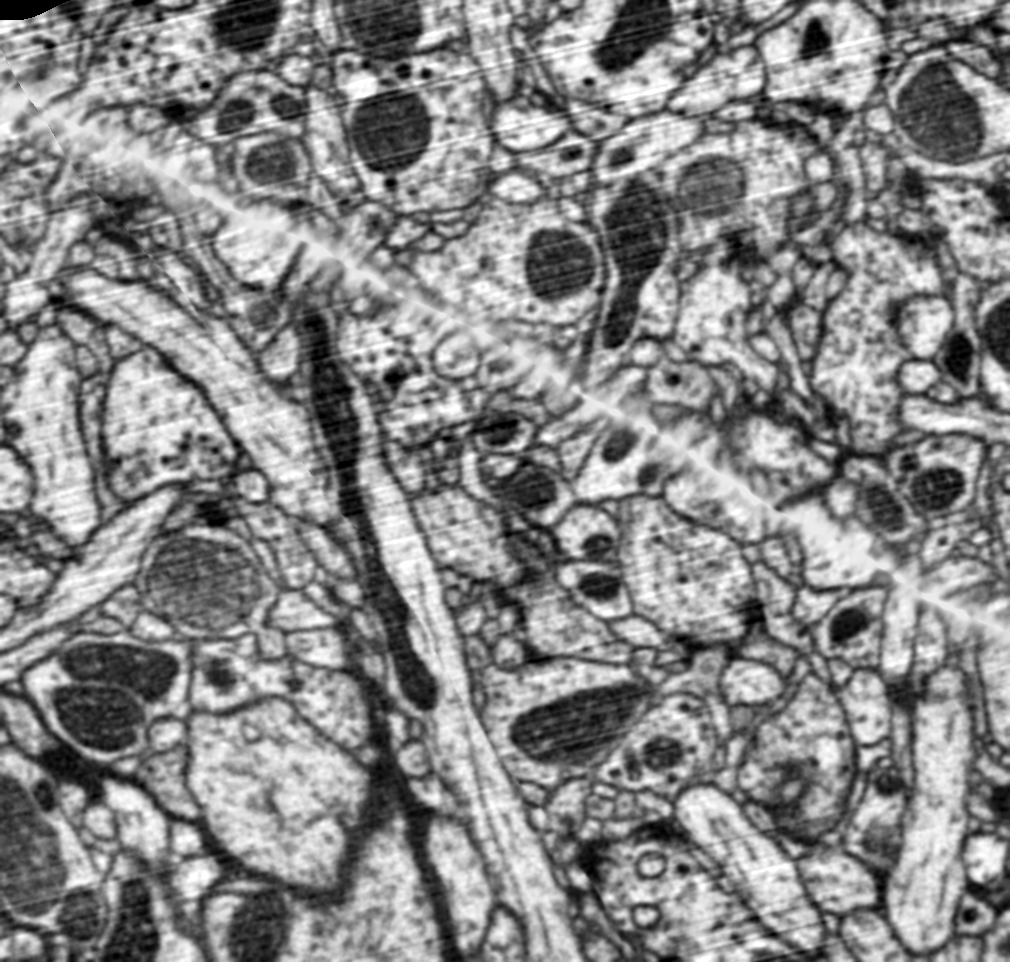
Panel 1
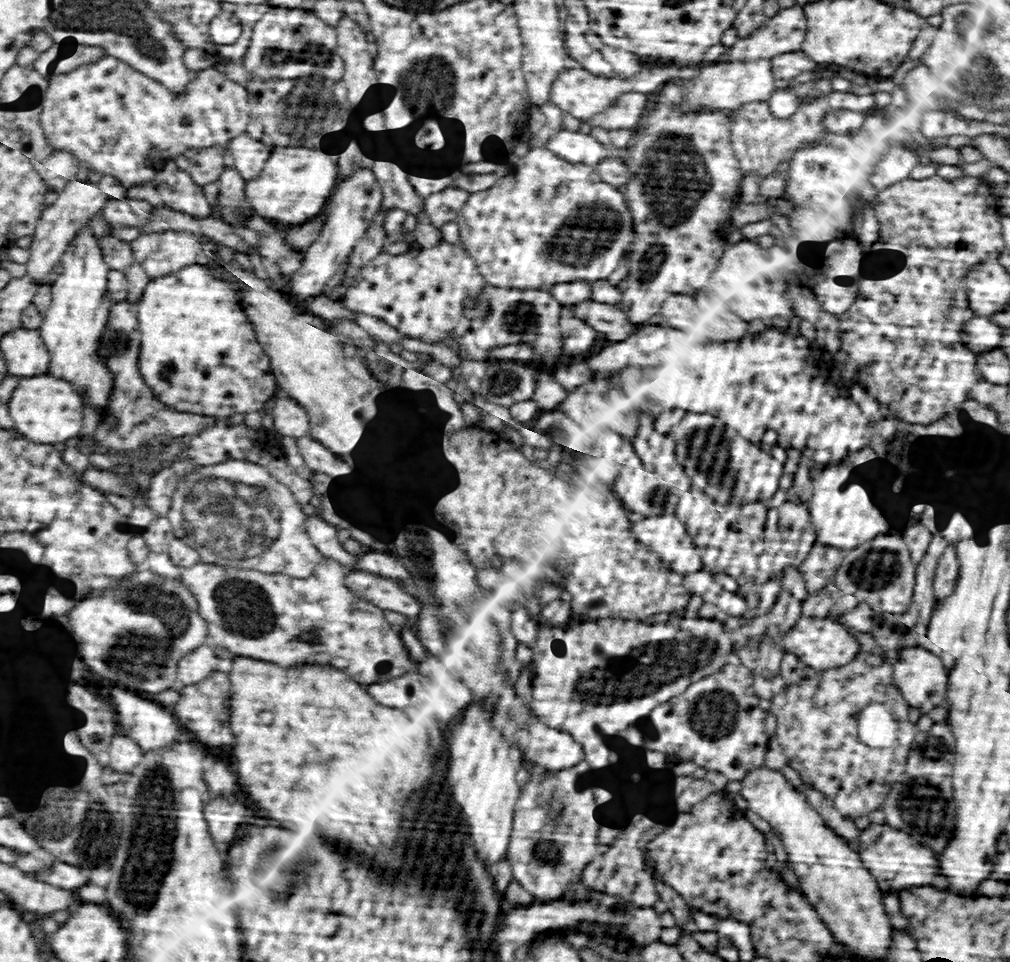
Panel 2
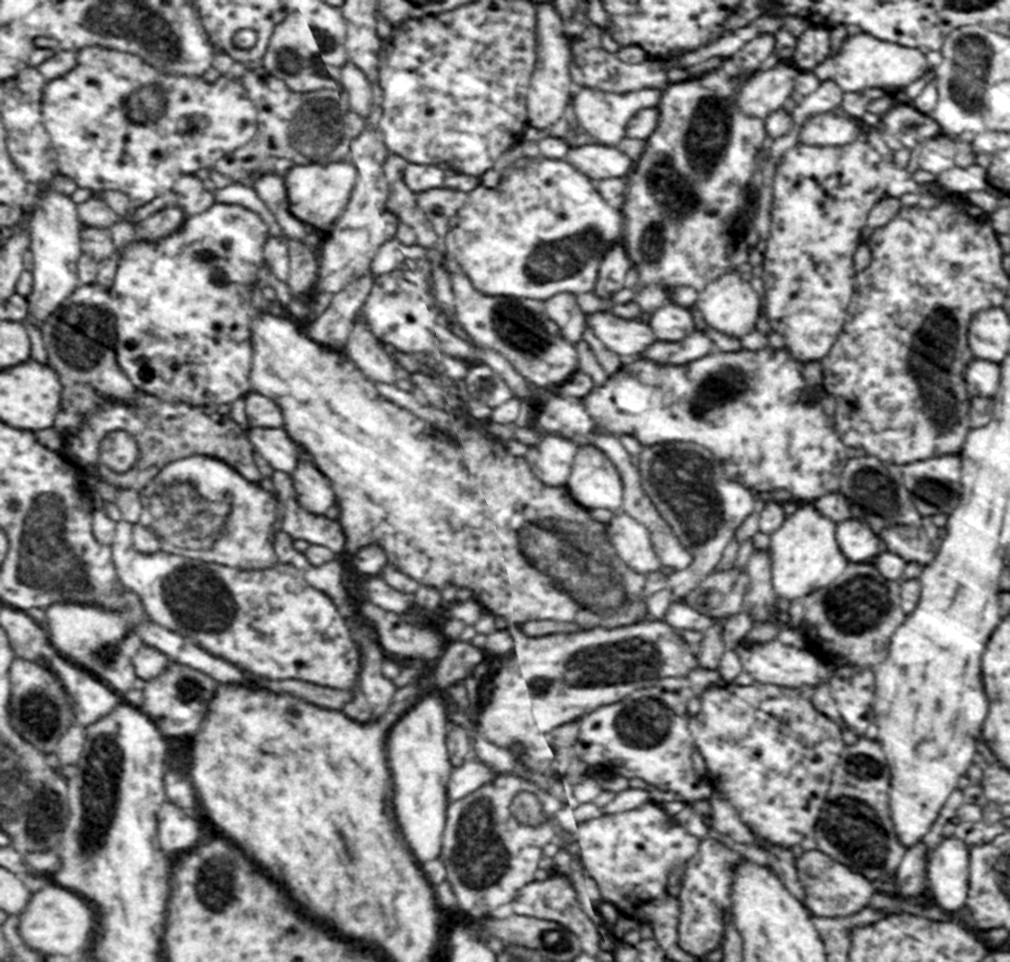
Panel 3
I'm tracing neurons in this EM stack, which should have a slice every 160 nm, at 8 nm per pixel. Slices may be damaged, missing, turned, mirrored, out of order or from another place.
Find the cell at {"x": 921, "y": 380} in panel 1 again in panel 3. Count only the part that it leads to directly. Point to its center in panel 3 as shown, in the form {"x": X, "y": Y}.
{"x": 984, "y": 377}

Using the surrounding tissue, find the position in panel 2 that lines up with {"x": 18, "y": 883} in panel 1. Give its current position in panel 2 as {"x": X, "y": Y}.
{"x": 40, "y": 817}

